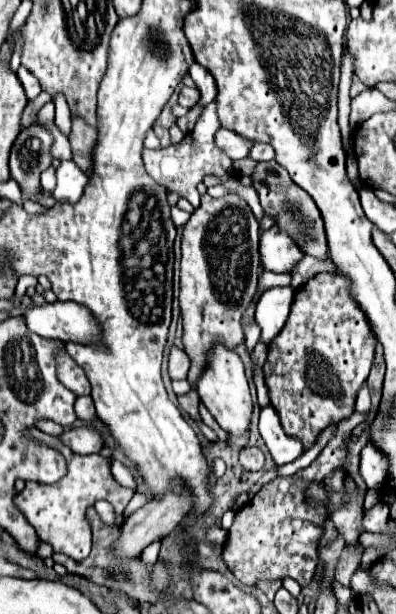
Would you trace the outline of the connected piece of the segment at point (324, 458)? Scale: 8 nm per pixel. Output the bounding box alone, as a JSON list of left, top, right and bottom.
[224,412,368,586]

